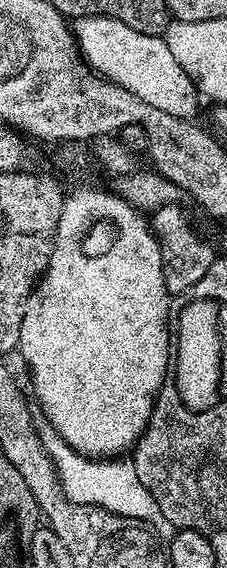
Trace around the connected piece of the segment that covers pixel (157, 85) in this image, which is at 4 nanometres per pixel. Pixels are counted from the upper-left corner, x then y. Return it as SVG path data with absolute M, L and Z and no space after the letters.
M105 16L79 17L74 24L74 35L83 59L97 73L106 74L107 79L130 90L130 94L138 94L142 102L150 102L150 106L165 114L174 114L174 118L197 115L202 97L190 74L186 74L174 54L170 54L163 35L138 34L138 30L130 30L130 26Z

